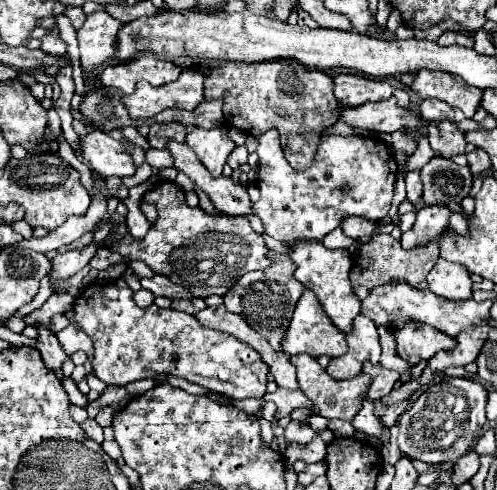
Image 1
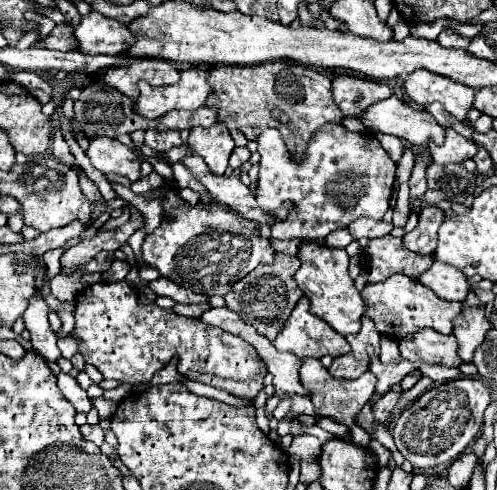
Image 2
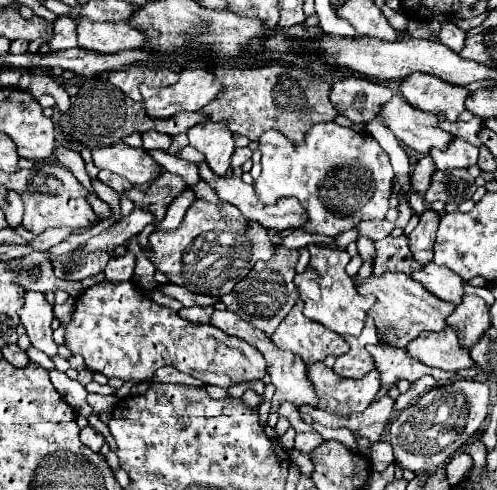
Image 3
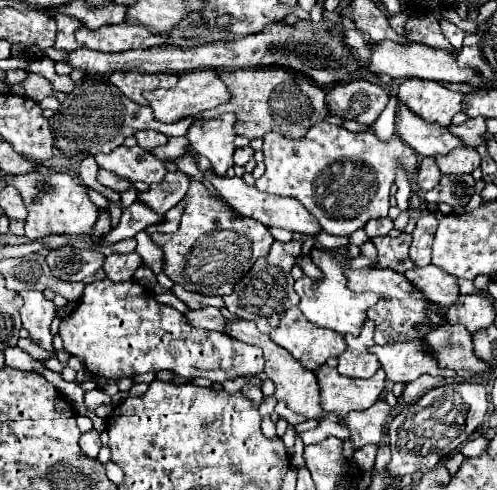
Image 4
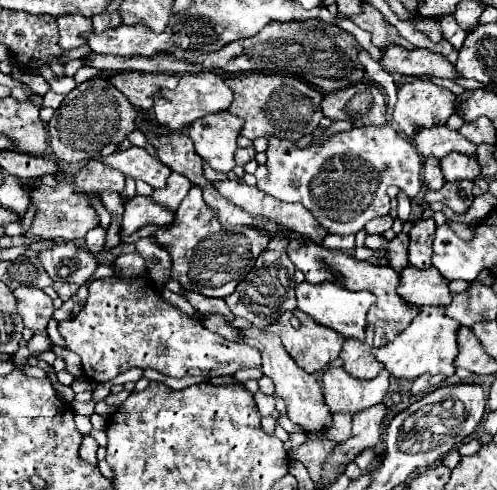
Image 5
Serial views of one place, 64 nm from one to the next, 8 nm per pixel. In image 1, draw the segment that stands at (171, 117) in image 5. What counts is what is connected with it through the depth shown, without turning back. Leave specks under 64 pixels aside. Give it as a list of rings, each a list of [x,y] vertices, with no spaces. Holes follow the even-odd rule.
[[[184,70],[178,80],[164,86],[150,86],[140,80],[134,94],[120,94],[132,120],[154,118],[164,108],[192,110],[200,100],[204,100],[204,76],[194,70]]]

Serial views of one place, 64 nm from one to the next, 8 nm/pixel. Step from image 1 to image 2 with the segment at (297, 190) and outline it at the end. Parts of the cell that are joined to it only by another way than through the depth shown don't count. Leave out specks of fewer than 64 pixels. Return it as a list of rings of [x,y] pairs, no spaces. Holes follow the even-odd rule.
[[[326,124],[314,134],[312,146],[306,150],[302,164],[290,160],[280,132],[266,130],[258,136],[260,174],[258,174],[258,206],[272,214],[284,202],[292,202],[288,218],[270,224],[272,238],[278,240],[324,240],[336,228],[346,228],[352,220],[368,216],[382,220],[394,188],[396,164],[374,136],[354,134],[342,124]]]

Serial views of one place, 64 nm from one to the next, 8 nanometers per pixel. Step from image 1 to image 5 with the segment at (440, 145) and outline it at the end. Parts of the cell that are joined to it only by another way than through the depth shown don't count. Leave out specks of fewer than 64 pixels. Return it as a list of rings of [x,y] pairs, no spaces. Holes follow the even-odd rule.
[[[450,152],[448,156],[444,156],[440,160],[440,166],[446,180],[464,180],[464,178],[474,180],[480,174],[476,156],[468,156],[460,152]]]

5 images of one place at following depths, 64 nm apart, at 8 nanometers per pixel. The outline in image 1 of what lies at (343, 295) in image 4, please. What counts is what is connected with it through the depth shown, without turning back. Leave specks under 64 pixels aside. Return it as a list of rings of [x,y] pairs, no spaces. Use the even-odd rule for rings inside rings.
[[[296,240],[294,244],[290,244],[290,258],[298,266],[294,270],[294,276],[316,294],[324,312],[338,326],[338,330],[350,332],[352,320],[360,314],[360,300],[352,294],[352,286],[348,280],[348,272],[352,266],[350,252],[348,250],[328,250],[324,248],[322,242],[316,242],[316,240]]]

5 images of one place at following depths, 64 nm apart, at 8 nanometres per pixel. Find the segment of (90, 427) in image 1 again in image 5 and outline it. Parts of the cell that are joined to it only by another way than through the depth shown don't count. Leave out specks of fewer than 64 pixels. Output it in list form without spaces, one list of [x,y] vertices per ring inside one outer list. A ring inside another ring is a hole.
[[[84,436],[82,446],[80,446],[80,458],[82,458],[84,462],[96,466],[96,464],[98,464],[98,460],[96,460],[96,450],[98,450],[96,440],[94,440],[92,436]]]

